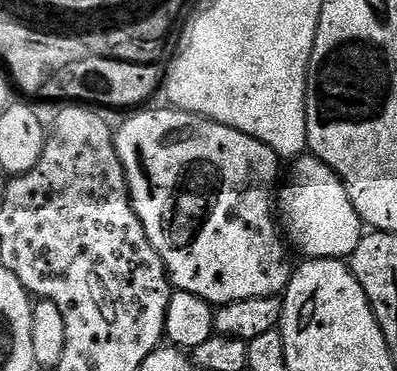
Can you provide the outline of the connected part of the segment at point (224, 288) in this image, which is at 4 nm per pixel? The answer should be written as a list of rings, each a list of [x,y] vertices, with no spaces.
[[[152,107],[141,108],[139,111],[128,115],[133,115],[133,117],[126,118],[121,123],[120,129],[118,125],[114,136],[118,159],[122,163],[126,175],[128,194],[132,196],[132,206],[138,215],[138,219],[142,219],[142,227],[146,231],[154,251],[158,251],[158,255],[164,260],[165,267],[168,268],[168,280],[179,292],[198,295],[198,299],[208,301],[213,307],[238,303],[242,299],[275,297],[283,294],[284,290],[288,288],[289,279],[292,278],[294,265],[293,262],[288,262],[289,246],[282,240],[281,230],[278,228],[278,217],[274,212],[274,198],[278,193],[276,176],[280,173],[281,158],[277,157],[274,151],[270,151],[270,147],[266,147],[266,143],[262,143],[242,131],[234,131],[234,127],[226,127],[222,123],[187,113],[181,109],[171,107],[163,107],[164,109],[148,108]]]

